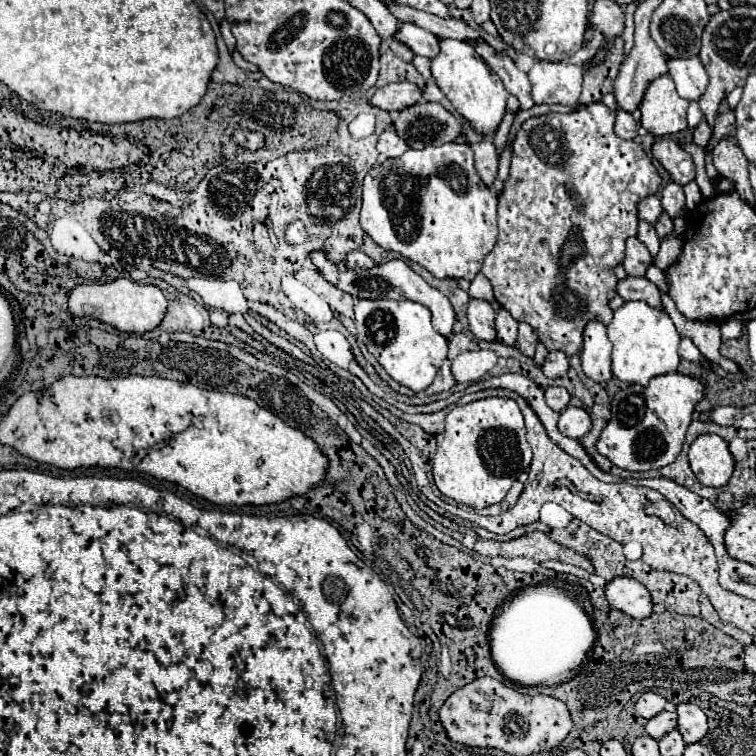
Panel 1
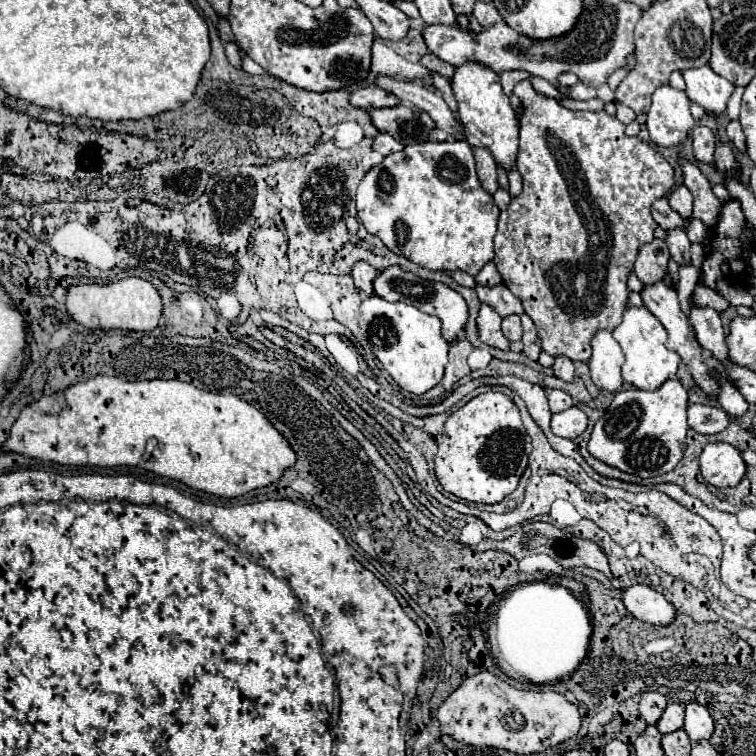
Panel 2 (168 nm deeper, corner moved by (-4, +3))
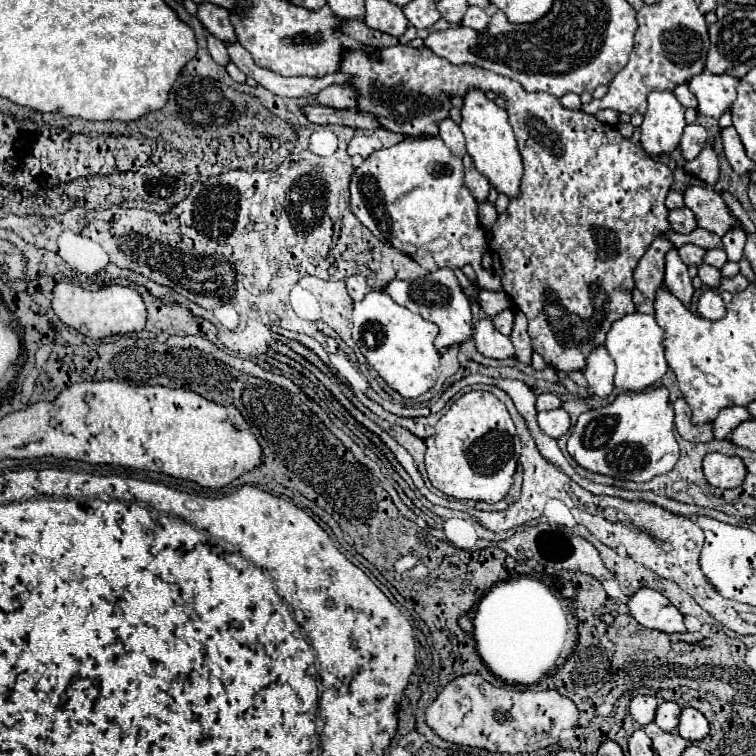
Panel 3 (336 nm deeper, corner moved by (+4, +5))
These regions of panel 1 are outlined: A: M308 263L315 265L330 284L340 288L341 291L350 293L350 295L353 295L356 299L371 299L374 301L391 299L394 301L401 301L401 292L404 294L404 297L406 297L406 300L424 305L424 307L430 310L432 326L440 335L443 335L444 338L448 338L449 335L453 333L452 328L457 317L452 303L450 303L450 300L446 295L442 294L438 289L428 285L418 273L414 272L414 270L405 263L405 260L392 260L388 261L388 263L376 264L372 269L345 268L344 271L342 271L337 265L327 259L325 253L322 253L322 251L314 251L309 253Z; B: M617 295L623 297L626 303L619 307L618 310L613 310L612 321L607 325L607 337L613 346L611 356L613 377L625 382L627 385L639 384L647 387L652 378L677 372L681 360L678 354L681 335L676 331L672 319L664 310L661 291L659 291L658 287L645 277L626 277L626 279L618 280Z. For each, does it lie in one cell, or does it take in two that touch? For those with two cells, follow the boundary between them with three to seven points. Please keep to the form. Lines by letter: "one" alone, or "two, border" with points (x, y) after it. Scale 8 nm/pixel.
A: one
B: two, border (626, 301), (644, 300), (651, 306), (663, 310)

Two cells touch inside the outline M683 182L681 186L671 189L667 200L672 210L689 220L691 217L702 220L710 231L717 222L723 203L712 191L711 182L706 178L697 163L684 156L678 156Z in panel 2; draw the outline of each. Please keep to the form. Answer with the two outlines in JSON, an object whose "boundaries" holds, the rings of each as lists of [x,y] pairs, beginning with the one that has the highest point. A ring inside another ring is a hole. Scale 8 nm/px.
{"boundaries":[[[[678,156],[677,161],[684,176],[684,186],[693,196],[692,217],[702,220],[710,231],[717,222],[723,203],[715,196],[711,182],[701,172],[696,162],[693,163],[684,156]]],[[[684,184],[671,189],[671,192],[667,195],[667,200],[670,208],[682,215],[682,218],[689,220],[692,217],[693,196]]]]}

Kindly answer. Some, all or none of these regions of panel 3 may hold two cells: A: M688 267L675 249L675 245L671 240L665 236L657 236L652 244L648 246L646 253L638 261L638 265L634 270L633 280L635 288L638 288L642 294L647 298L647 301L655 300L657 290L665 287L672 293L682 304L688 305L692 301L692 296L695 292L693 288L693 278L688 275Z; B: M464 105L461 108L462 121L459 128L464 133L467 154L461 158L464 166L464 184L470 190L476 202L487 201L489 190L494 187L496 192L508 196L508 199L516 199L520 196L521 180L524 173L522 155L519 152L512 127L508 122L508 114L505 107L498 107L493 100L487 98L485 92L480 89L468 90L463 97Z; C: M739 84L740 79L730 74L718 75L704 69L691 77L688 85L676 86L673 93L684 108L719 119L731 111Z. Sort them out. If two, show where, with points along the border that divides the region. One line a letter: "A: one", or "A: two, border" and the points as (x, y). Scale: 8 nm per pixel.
A: two, border (674, 249), (672, 248), (664, 258), (663, 281), (665, 286)
B: two, border (467, 152), (473, 165), (488, 180), (491, 186)
C: two, border (688, 85), (689, 91), (697, 100), (697, 110)

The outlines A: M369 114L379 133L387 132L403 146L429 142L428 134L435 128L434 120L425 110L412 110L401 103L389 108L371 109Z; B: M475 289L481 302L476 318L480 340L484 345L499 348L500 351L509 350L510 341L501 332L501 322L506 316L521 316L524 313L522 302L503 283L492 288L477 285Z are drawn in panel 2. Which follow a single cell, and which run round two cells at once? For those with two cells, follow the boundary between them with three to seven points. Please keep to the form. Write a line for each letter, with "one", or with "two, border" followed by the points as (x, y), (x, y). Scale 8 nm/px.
A: one
B: two, border (481, 303), (487, 303), (503, 318)

